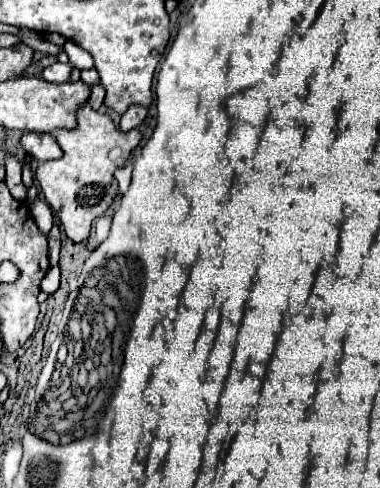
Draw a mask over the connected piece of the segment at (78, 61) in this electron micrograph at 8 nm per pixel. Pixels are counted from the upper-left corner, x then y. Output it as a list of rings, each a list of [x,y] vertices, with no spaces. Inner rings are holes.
[[[67,40],[65,44],[63,44],[63,50],[65,50],[65,54],[69,56],[69,64],[73,66],[73,68],[77,68],[77,70],[89,70],[89,68],[93,68],[93,58],[89,56],[89,52],[85,52],[81,46],[77,46],[75,42],[71,42],[71,40]]]

